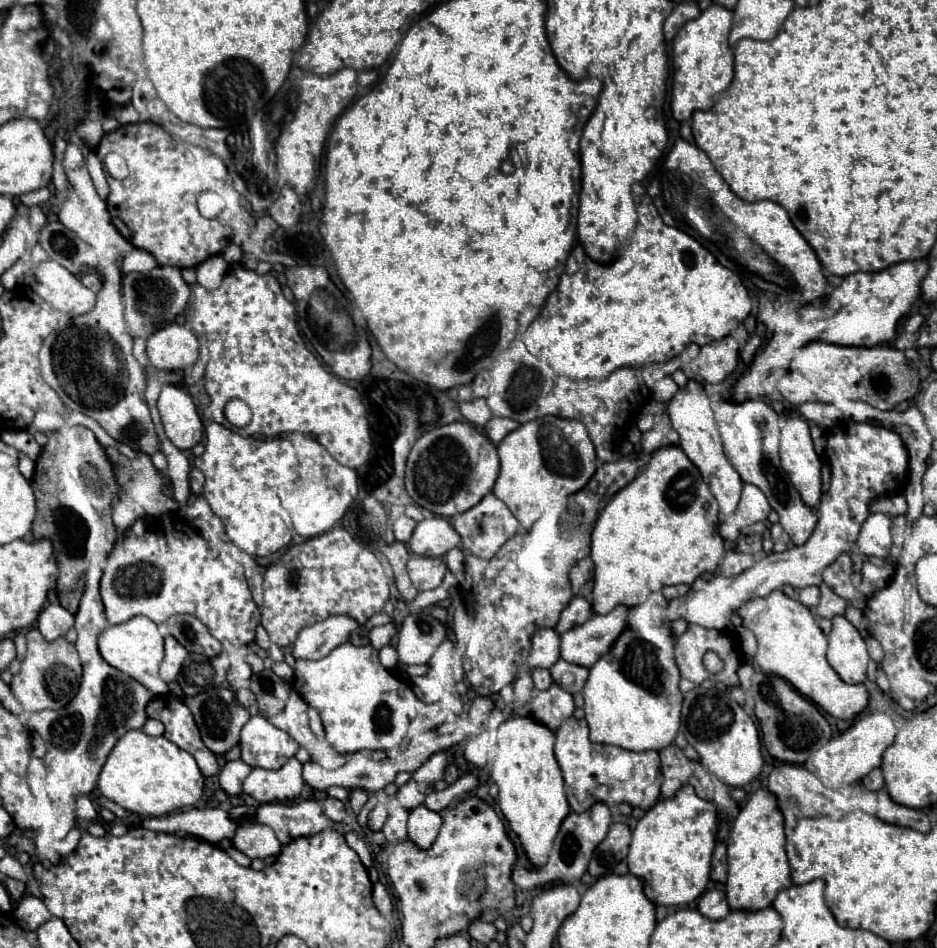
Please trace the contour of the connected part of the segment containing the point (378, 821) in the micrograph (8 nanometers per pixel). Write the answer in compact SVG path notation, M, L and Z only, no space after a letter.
M378 804L378 806L370 812L370 816L368 816L368 828L370 828L370 830L380 830L380 828L384 826L386 816L388 816L388 808L382 806L382 804Z

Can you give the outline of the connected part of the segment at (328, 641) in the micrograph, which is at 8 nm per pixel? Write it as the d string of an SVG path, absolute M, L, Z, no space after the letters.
M330 616L318 624L310 624L298 632L292 656L304 660L320 660L328 656L336 646L346 642L356 626L358 622L348 616Z

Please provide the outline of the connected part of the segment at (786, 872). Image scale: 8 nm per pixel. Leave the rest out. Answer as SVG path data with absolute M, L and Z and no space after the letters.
M756 790L744 804L734 820L728 838L728 880L726 880L726 900L732 910L762 910L770 908L774 896L782 888L790 888L790 866L786 858L786 838L784 838L784 818L778 810L776 798L766 790Z

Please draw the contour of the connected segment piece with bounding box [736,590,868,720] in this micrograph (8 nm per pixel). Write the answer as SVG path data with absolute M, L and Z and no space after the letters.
M782 590L770 592L766 598L758 596L758 600L748 600L736 614L758 638L758 652L754 660L764 672L784 676L804 696L838 719L849 720L868 704L868 690L864 684L850 686L832 670L826 660L826 636L816 624L812 612L796 598L786 596Z

